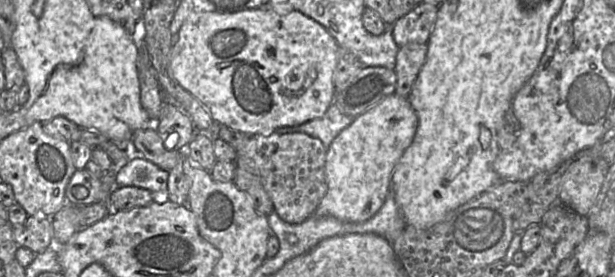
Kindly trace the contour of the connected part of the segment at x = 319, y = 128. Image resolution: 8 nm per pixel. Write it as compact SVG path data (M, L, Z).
M336 104L329 106L325 114L317 119L310 120L297 126L285 126L278 128L278 134L305 133L311 137L318 138L327 149L334 138L347 126L354 118L345 115L340 111Z

